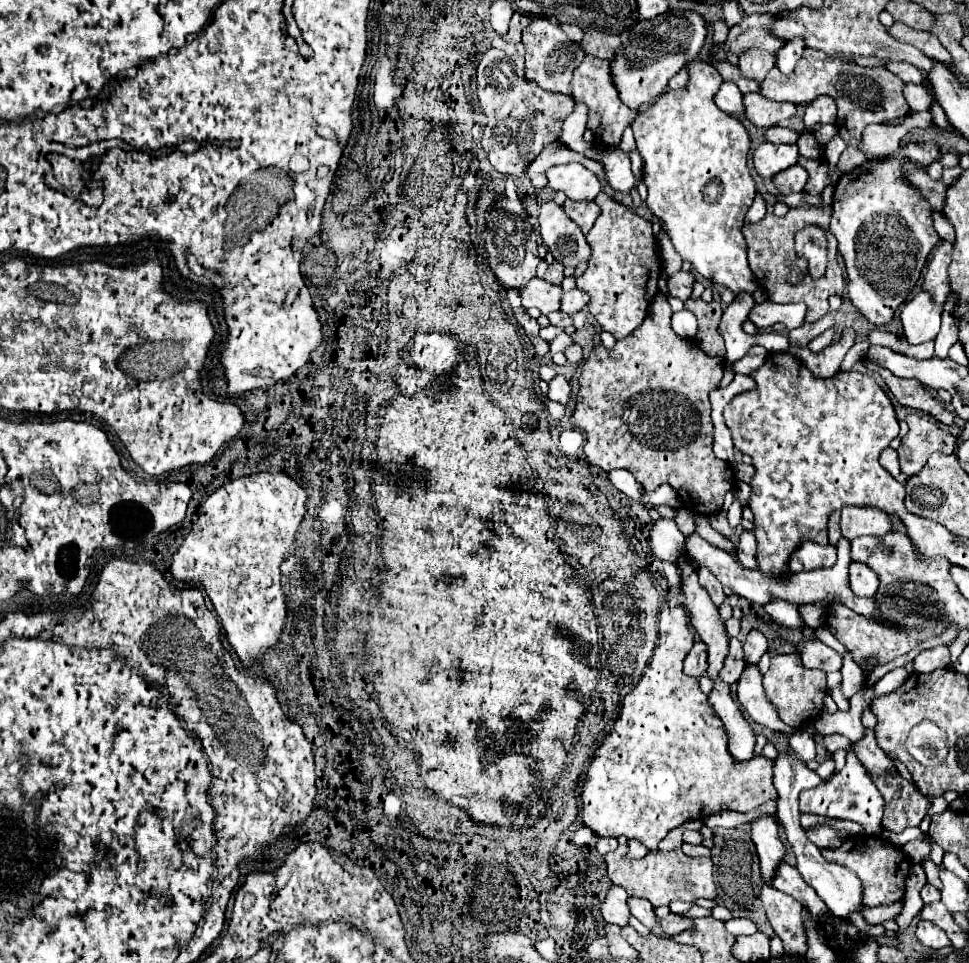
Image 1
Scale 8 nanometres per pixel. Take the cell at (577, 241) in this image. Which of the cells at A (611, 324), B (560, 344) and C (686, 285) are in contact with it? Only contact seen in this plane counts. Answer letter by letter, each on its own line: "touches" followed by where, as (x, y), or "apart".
A: touches (590, 247)
B: apart
C: apart

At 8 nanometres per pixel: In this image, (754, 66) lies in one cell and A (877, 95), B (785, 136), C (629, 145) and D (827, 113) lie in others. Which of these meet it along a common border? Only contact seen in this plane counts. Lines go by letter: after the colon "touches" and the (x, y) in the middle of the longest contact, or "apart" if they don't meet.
A: touches (767, 73)
B: apart
C: apart
D: apart

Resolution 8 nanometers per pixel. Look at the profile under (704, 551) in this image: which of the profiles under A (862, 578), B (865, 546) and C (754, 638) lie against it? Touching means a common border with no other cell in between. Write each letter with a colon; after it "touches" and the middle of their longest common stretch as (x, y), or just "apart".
A: touches (850, 586)
B: touches (850, 550)
C: apart

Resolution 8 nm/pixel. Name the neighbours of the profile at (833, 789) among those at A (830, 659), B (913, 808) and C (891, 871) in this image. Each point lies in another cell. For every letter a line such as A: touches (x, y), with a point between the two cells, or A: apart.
A: apart
B: touches (882, 797)
C: touches (873, 835)

